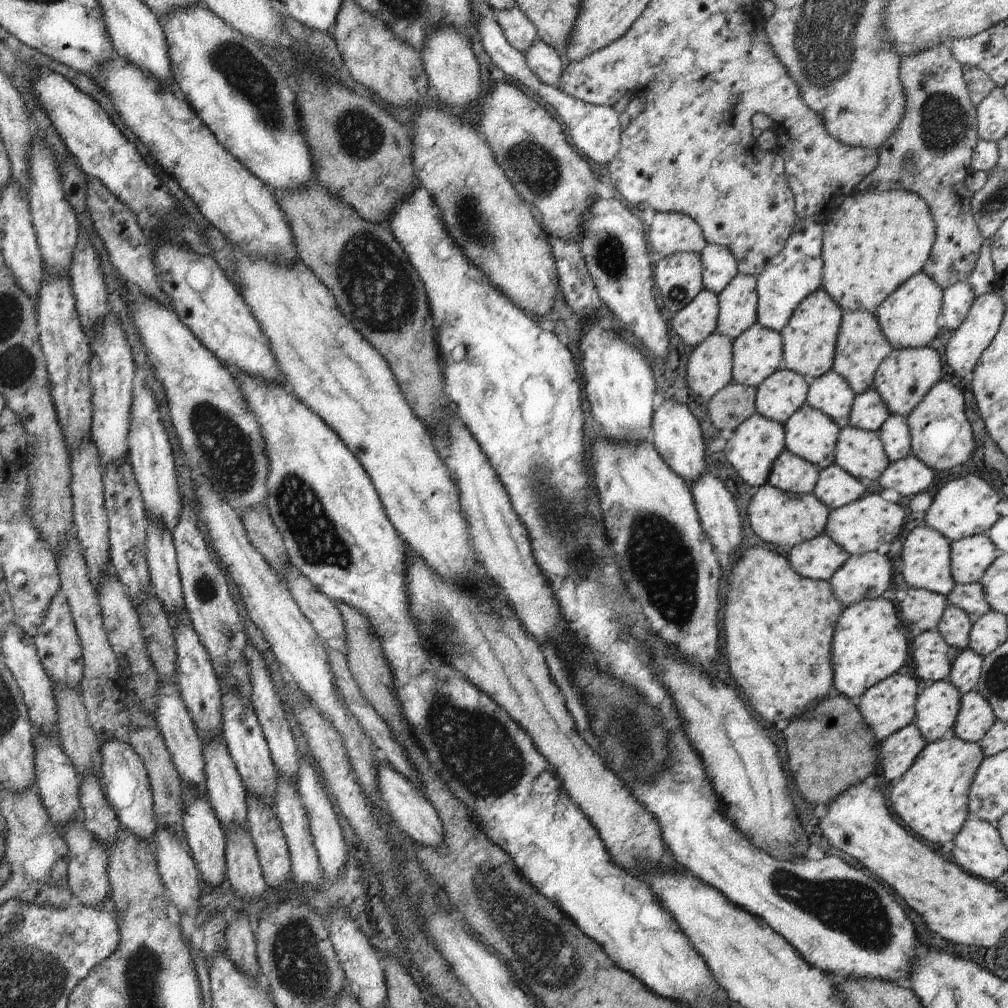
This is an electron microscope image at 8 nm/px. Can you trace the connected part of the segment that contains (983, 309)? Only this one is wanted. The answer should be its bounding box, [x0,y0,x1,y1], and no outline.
[946,291,1005,378]

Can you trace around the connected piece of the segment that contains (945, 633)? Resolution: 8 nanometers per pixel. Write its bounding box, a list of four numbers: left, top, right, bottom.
[936,604,973,651]

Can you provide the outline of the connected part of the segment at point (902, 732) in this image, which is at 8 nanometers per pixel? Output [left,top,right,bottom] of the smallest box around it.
[878,722,925,780]

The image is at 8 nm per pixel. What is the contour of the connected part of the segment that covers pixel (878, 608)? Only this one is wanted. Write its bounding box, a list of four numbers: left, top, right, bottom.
[831,597,909,702]

